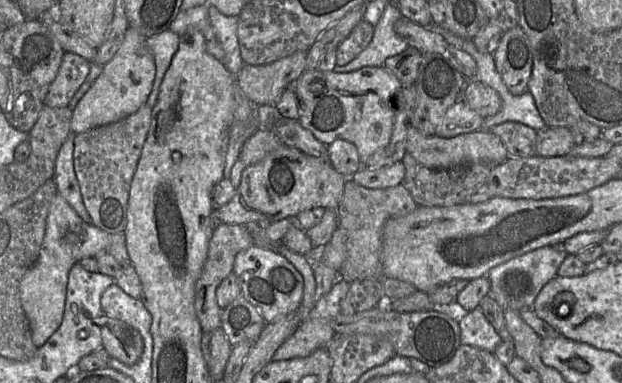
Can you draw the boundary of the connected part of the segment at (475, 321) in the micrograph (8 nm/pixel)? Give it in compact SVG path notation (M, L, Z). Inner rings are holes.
M480 308L470 312L461 311L456 320L459 323L462 344L494 353L502 339Z

